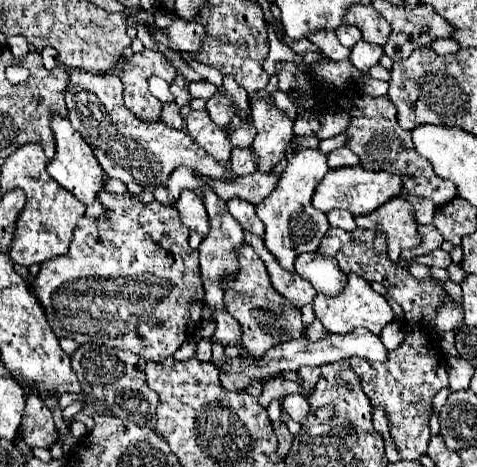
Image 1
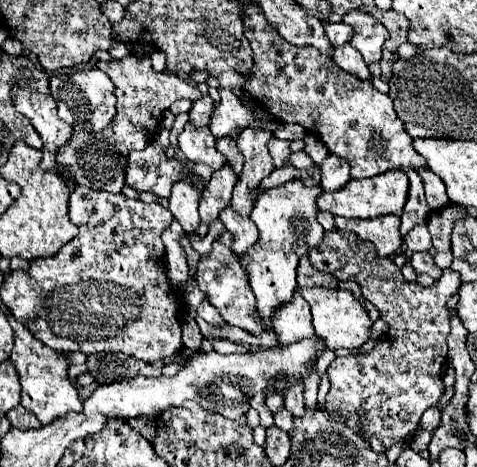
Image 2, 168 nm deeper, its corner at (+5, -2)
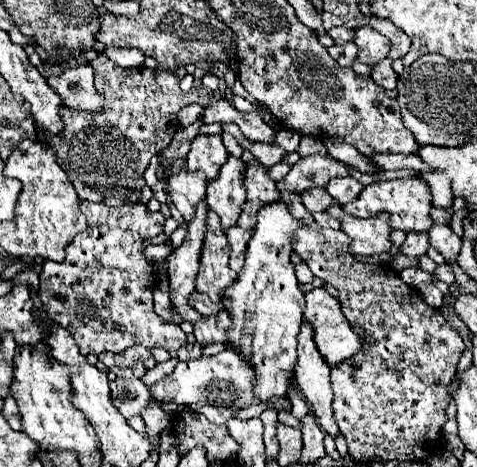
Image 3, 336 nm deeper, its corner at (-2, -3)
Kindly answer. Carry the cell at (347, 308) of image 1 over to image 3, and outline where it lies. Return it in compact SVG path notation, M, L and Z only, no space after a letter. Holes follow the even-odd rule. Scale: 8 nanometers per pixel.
M317 287L317 289L313 289L313 291L309 291L305 295L305 303L307 303L307 307L305 307L305 323L309 323L313 327L315 345L317 345L319 353L323 355L323 359L329 365L343 363L345 359L353 357L361 349L361 337L355 331L351 331L351 325L343 317L339 301L333 295L329 295L323 287Z

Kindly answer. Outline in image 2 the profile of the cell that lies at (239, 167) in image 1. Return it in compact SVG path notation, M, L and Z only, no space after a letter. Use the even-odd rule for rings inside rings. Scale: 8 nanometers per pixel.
M224 164L220 170L216 170L210 178L210 182L204 186L202 200L200 200L200 226L198 234L204 236L210 222L218 218L218 214L230 204L232 198L232 188L238 182L238 174L232 174L232 166Z

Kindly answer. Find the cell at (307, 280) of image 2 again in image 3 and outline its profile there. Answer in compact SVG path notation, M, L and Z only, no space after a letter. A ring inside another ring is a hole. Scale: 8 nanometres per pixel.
M297 253L291 255L291 263L293 263L293 267L295 267L295 275L297 275L299 283L311 283L311 281L313 281L313 273L309 271L307 263L305 263Z

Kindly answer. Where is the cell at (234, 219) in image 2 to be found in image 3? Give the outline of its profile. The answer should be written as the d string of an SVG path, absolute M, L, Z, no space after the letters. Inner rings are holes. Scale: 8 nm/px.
M231 227L231 231L227 231L227 239L231 245L231 269L235 273L239 273L243 269L245 263L245 253L247 253L247 241L251 239L253 231L245 231L241 227Z

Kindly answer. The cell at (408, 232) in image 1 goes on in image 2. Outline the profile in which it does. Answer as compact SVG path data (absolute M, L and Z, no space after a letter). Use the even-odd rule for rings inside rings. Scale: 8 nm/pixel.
M334 216L336 228L354 232L360 240L370 240L378 256L392 256L402 246L400 236L400 218L398 216L376 216L368 220L352 220Z

